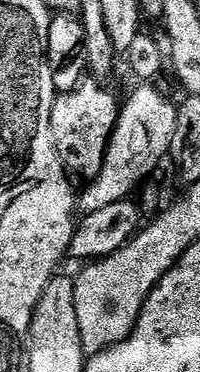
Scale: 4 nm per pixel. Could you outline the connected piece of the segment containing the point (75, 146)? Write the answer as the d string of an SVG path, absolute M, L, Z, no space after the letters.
M93 77L86 78L75 89L60 92L54 98L51 109L51 133L61 164L70 176L82 175L85 181L101 172L119 114L119 98L101 83L104 82Z

